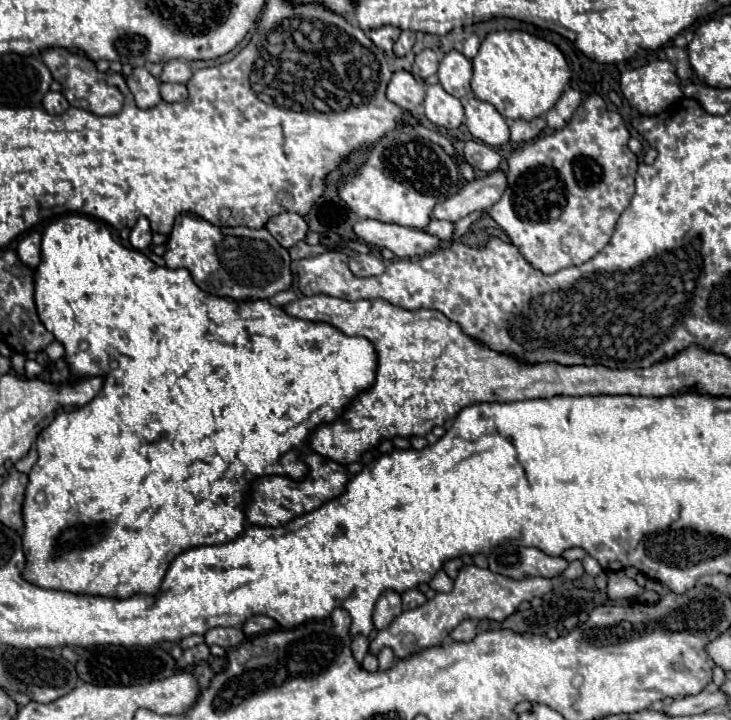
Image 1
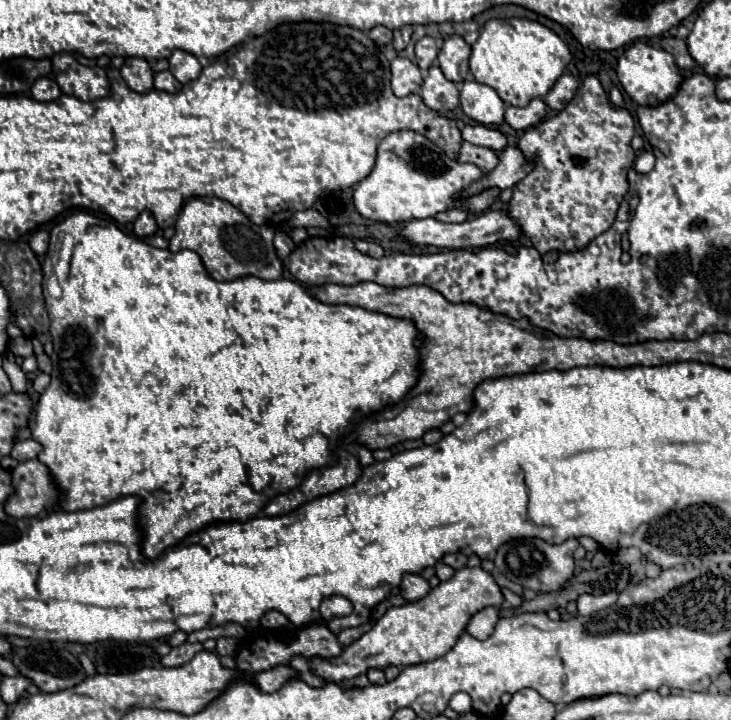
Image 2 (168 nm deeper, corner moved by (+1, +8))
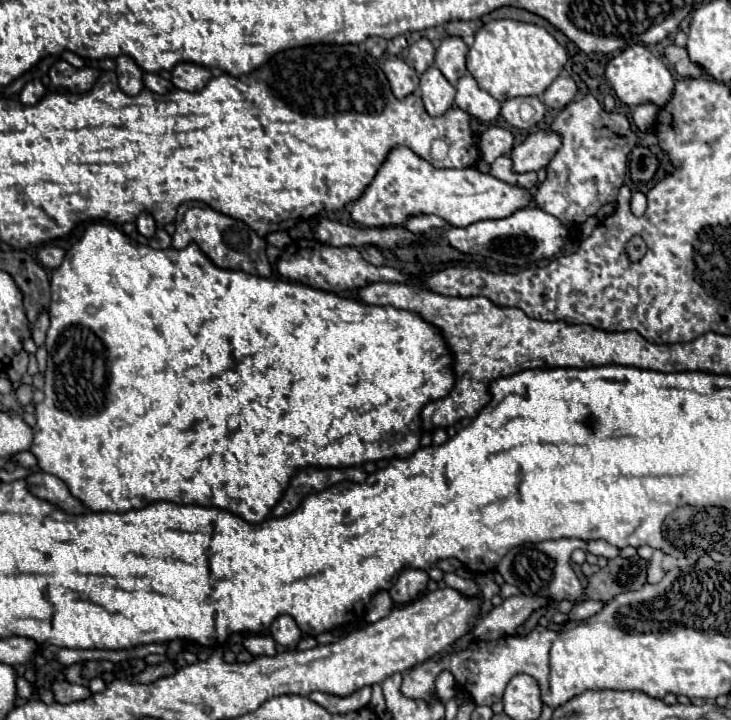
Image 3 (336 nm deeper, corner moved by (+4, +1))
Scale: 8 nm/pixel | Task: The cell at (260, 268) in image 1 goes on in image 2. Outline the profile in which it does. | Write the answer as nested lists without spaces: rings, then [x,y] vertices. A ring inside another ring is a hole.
[[[192,198],[180,210],[180,216],[176,220],[176,234],[170,240],[168,248],[172,252],[184,250],[184,248],[198,252],[198,256],[202,258],[208,274],[214,280],[236,280],[236,278],[242,278],[242,276],[256,276],[256,278],[262,278],[262,280],[276,280],[276,278],[282,276],[282,262],[276,256],[272,240],[274,240],[274,228],[252,224],[232,204],[228,204],[220,198],[208,198],[208,202],[204,202],[200,198]]]

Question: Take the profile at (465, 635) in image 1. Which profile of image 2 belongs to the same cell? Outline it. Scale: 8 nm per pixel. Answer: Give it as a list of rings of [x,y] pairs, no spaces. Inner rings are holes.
[[[484,608],[480,610],[478,614],[474,614],[466,626],[466,632],[472,634],[474,638],[478,640],[484,640],[492,634],[496,622],[498,622],[498,614],[500,614],[500,608]]]

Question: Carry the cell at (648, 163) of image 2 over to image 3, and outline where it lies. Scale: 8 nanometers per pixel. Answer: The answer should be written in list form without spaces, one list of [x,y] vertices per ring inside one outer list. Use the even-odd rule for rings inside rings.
[[[635,189],[630,202],[630,209],[633,215],[635,215],[635,217],[643,217],[643,215],[645,215],[645,207],[647,207],[645,195],[643,195],[639,189]]]

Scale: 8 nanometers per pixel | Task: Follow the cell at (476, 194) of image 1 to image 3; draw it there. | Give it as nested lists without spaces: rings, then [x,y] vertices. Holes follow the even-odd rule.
[[[537,131],[537,133],[529,135],[521,145],[517,145],[509,153],[509,157],[513,161],[513,171],[531,173],[531,171],[543,169],[553,159],[553,155],[557,153],[559,147],[561,147],[561,139],[557,137],[557,133]]]

